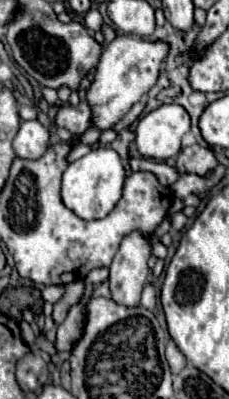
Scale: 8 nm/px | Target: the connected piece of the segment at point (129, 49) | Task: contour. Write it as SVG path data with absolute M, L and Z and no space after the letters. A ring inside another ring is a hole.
M117 35L103 51L101 61L95 71L95 81L87 91L87 101L95 111L95 127L109 127L121 119L147 91L157 83L159 65L165 61L169 53L169 45L163 41L133 37L133 35Z

